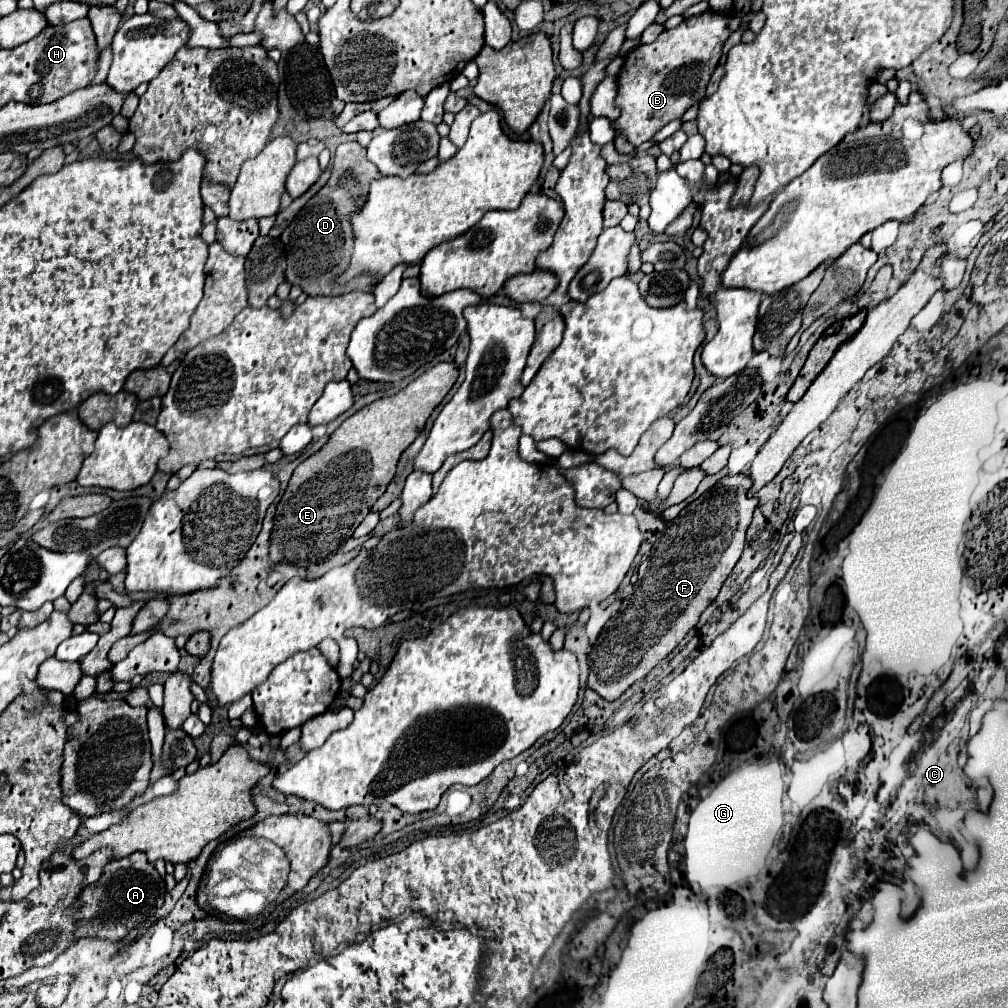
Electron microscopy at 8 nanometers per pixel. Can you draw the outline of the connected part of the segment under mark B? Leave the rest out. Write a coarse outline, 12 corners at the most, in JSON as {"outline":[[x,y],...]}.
{"outline":[[731,13],[629,51],[613,127],[649,141],[705,97]]}

